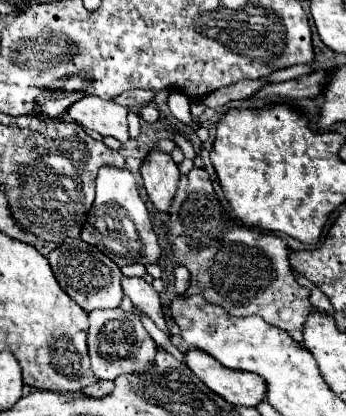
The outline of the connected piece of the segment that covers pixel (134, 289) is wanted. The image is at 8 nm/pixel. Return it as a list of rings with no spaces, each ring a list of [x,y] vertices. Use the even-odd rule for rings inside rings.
[[[124,276],[122,278],[122,288],[124,288],[124,294],[132,300],[134,306],[138,306],[142,312],[146,312],[160,330],[170,334],[168,326],[166,326],[166,320],[164,320],[164,314],[162,314],[160,296],[152,288],[152,284],[148,284],[144,278],[126,278]]]

